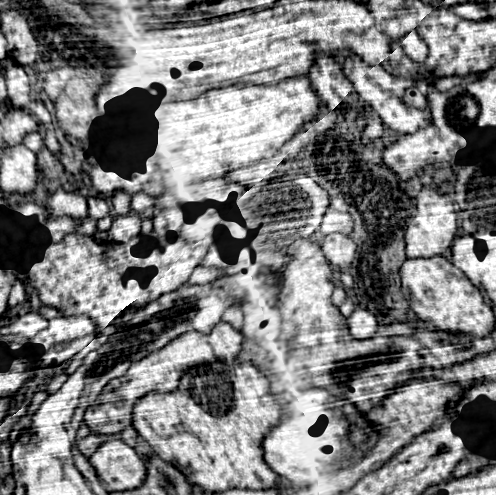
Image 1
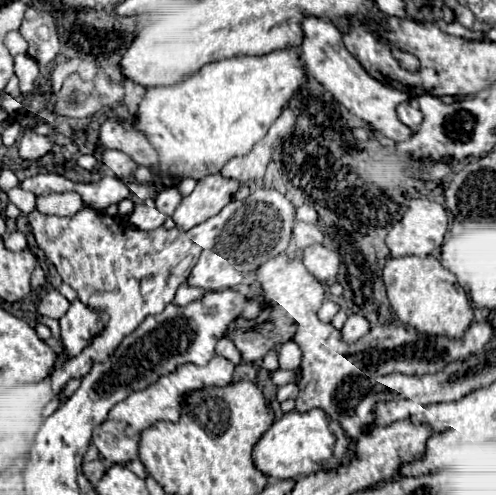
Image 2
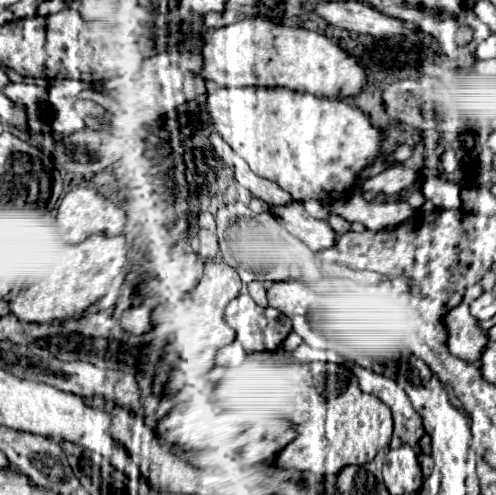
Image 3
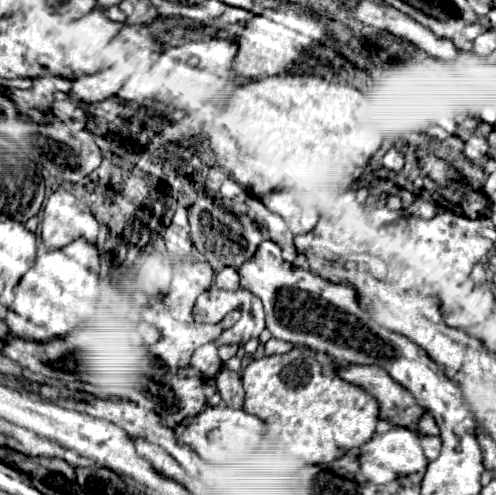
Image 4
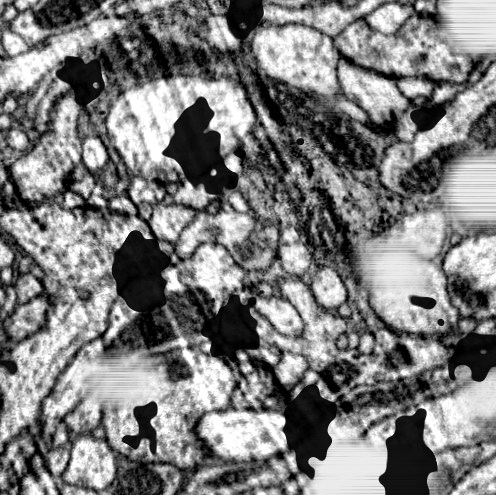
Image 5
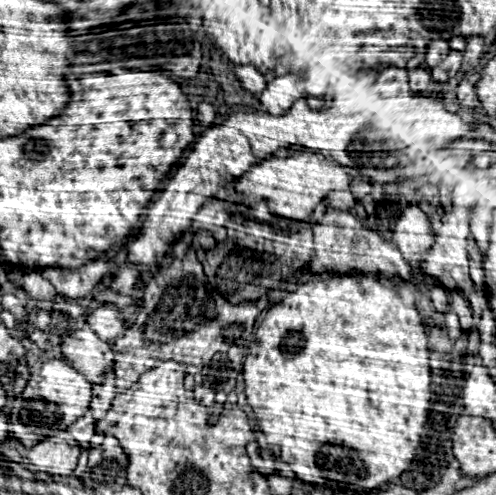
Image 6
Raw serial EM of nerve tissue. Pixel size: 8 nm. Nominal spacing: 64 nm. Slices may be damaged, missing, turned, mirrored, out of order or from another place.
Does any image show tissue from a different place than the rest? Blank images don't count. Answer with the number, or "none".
6

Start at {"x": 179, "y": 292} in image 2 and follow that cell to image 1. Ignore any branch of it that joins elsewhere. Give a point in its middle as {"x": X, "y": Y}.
{"x": 202, "y": 275}

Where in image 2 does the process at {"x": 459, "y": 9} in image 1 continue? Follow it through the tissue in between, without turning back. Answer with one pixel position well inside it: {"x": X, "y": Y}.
{"x": 453, "y": 29}

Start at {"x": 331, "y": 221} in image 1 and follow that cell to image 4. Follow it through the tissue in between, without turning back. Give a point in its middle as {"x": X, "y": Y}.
{"x": 178, "y": 242}

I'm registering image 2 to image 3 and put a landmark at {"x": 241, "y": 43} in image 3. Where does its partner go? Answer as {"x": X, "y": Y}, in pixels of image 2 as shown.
{"x": 239, "y": 8}

